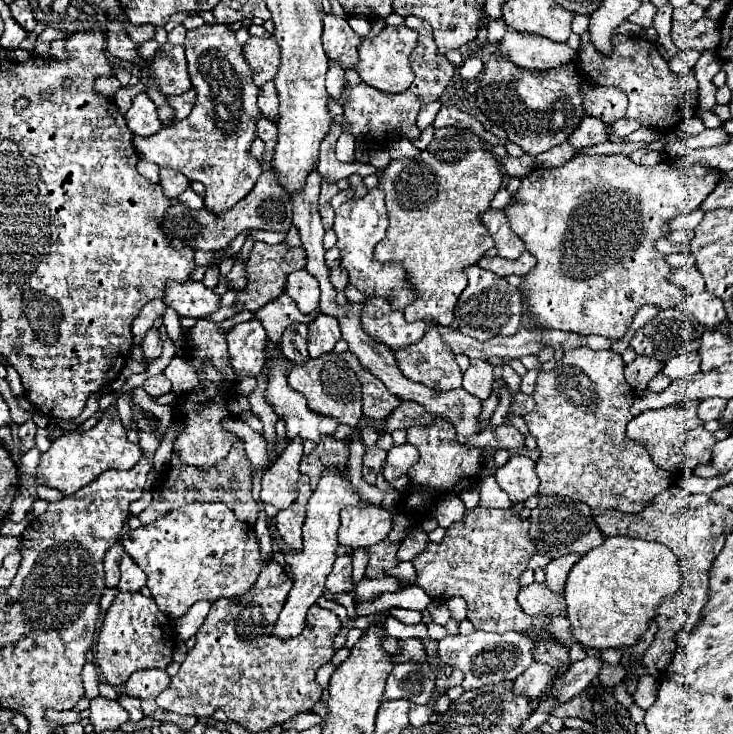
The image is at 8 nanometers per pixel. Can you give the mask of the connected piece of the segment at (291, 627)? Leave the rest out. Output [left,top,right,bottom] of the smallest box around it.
[274,470,368,640]

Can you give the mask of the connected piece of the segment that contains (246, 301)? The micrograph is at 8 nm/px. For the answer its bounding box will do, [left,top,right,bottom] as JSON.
[236,242,304,312]

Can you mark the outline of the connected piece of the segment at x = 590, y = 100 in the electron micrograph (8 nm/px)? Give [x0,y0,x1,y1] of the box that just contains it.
[580,82,628,124]

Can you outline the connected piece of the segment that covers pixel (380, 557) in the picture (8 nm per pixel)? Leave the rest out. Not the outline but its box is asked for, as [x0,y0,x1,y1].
[366,538,400,578]

